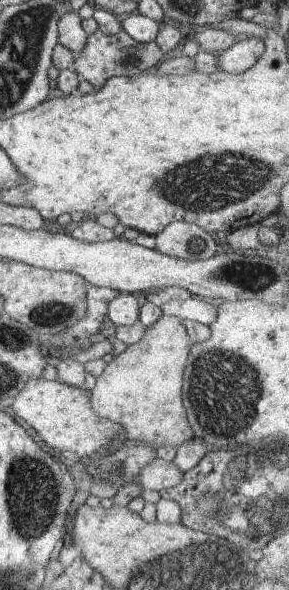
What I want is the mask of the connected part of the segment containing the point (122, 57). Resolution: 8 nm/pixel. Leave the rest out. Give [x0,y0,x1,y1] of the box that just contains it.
[73,29,165,90]

